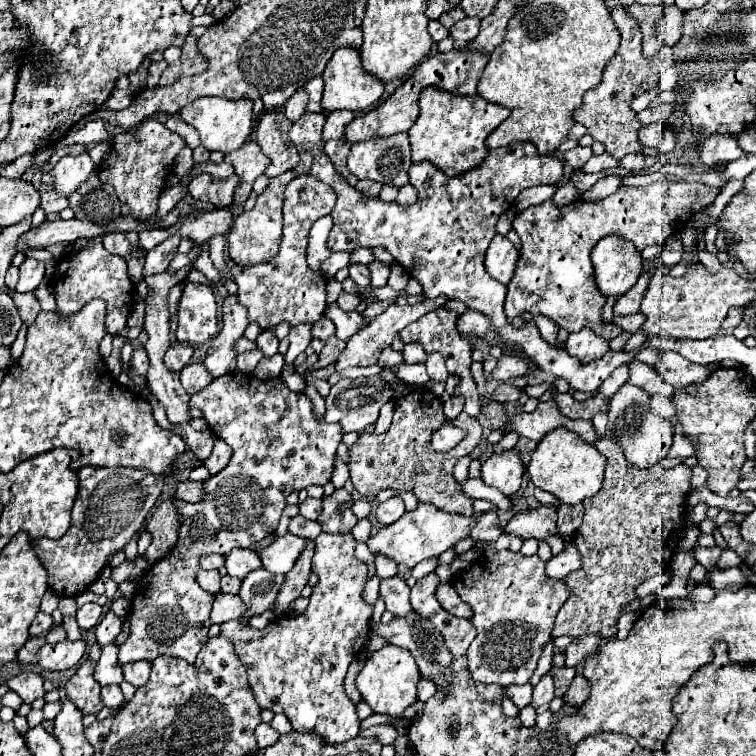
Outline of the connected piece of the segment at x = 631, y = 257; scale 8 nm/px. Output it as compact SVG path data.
M604 236L592 250L594 280L602 296L624 296L642 274L640 252L620 236Z

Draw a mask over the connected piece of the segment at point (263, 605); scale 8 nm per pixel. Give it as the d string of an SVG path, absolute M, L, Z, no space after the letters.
M264 568L250 572L250 576L242 580L242 588L238 594L246 606L246 612L238 620L242 624L248 624L252 616L270 610L270 606L274 604L274 596L282 586L282 580L284 574L270 574Z

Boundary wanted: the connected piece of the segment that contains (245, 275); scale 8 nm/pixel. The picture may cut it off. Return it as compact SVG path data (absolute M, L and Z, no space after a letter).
M298 176L286 186L286 198L284 198L284 236L282 236L282 246L280 252L266 264L258 266L246 266L242 274L236 276L238 284L238 300L242 306L248 310L248 320L256 322L260 328L270 328L280 322L288 322L292 328L298 324L312 324L324 316L326 310L326 276L320 272L314 272L308 268L306 262L306 246L308 246L308 230L310 226L332 212L336 202L336 192L314 176Z

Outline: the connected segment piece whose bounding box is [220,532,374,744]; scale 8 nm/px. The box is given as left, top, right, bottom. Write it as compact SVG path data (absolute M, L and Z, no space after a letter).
M322 532L314 542L312 572L320 580L314 586L308 608L298 616L276 618L264 630L228 620L222 624L220 636L234 644L260 708L284 714L294 732L314 732L328 744L342 744L360 732L356 706L346 696L342 684L350 662L370 636L374 606L362 598L368 566L354 556L354 536Z

